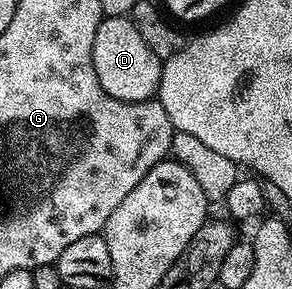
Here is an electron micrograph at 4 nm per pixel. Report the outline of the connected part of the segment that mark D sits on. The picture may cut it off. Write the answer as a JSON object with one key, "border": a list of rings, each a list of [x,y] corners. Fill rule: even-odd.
{"border":[[[103,16],[92,46],[92,66],[109,96],[129,104],[153,101],[158,94],[163,63],[148,50],[148,42],[140,38],[140,30],[136,30],[129,16]]]}

